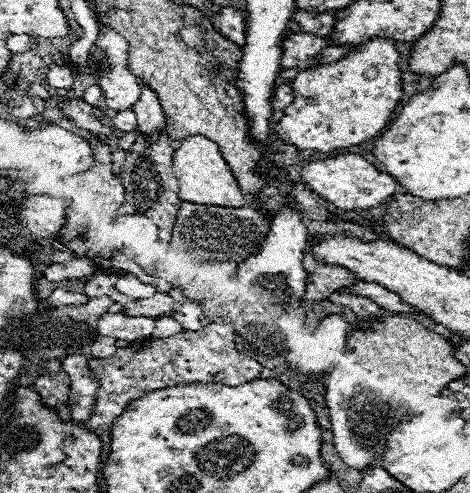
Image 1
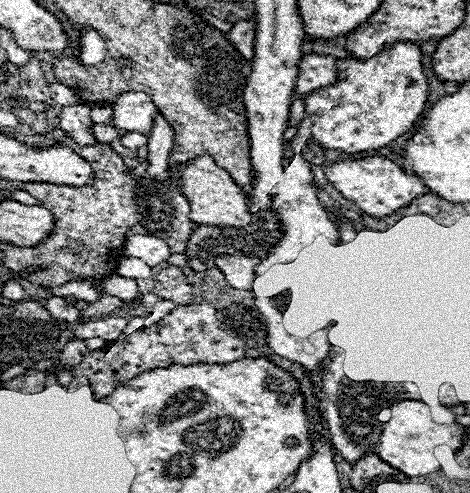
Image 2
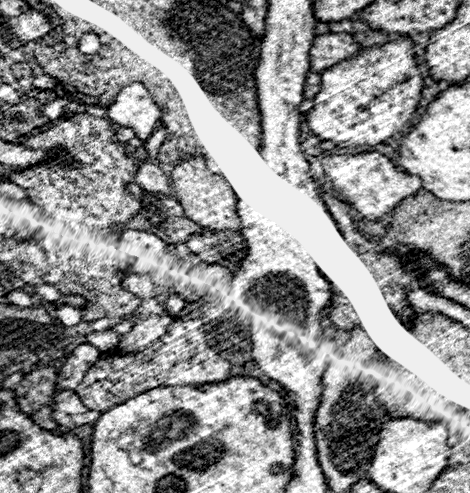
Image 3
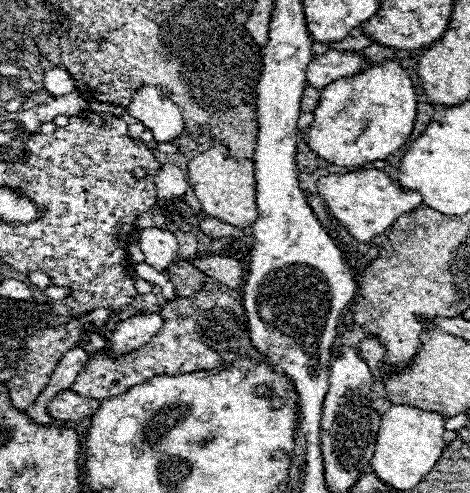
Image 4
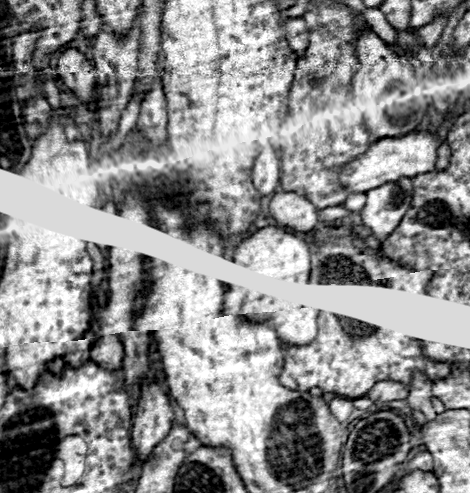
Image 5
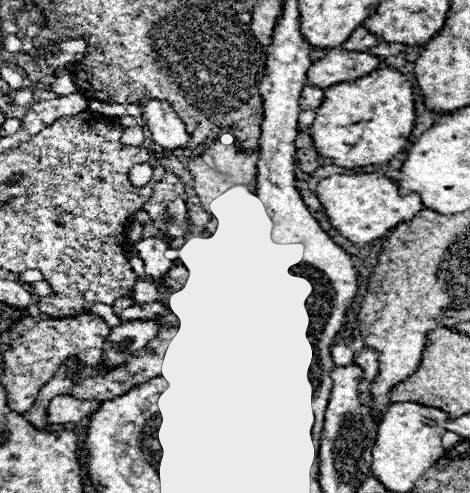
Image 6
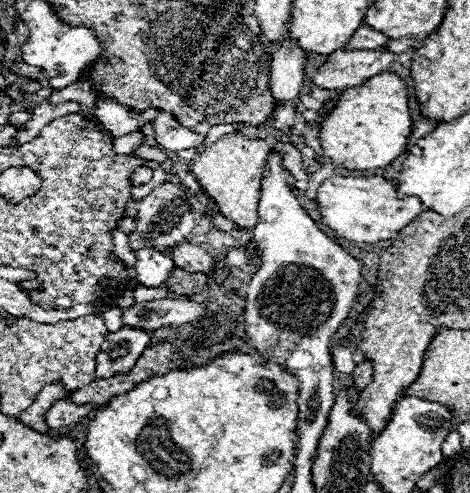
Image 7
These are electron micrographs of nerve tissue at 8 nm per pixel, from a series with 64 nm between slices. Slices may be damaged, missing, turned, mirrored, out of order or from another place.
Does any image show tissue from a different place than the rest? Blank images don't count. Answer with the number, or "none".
5

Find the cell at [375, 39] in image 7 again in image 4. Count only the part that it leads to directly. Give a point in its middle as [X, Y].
[357, 41]

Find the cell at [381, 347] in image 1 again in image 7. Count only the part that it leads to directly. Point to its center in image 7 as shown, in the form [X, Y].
[463, 371]

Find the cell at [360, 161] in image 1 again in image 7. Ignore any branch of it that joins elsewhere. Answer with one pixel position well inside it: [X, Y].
[361, 209]

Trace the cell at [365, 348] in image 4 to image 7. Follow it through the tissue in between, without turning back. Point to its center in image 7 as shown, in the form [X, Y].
[363, 375]

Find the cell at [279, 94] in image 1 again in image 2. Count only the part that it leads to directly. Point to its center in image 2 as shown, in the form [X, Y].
[297, 113]

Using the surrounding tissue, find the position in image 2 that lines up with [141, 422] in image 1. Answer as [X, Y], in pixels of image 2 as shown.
[132, 404]

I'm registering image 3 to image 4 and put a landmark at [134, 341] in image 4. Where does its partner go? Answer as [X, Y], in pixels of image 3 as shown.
[137, 349]

